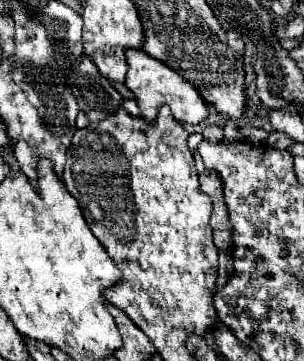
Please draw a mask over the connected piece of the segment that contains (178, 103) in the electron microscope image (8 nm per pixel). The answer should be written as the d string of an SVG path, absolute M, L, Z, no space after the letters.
M126 49L126 59L128 59L128 73L126 73L126 87L134 93L134 99L140 107L140 113L146 123L154 121L158 115L160 105L170 105L170 111L176 121L180 123L192 123L198 125L200 121L206 119L208 115L208 105L198 93L194 85L184 81L176 71L160 63L158 59L146 55L142 49Z

